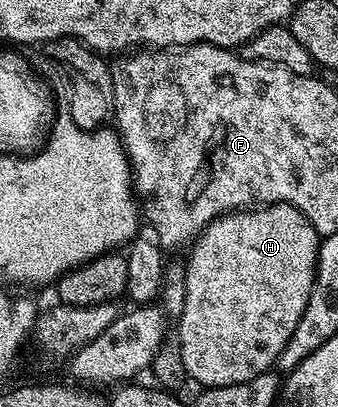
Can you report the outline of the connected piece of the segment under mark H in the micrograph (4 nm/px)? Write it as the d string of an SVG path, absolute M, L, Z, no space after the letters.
M276 204L274 206L264 206L262 208L248 208L237 210L230 214L222 214L220 218L215 218L195 239L190 247L187 260L185 259L186 270L184 272L185 284L185 306L184 311L178 318L177 339L180 344L181 358L184 361L186 377L192 382L200 382L198 385L203 388L213 386L228 386L229 384L241 384L245 380L253 380L253 376L261 376L268 373L278 363L281 352L285 344L293 336L297 328L297 320L305 312L305 304L309 304L311 289L315 283L315 264L319 261L319 244L321 235L315 231L313 224L297 208L286 204Z

